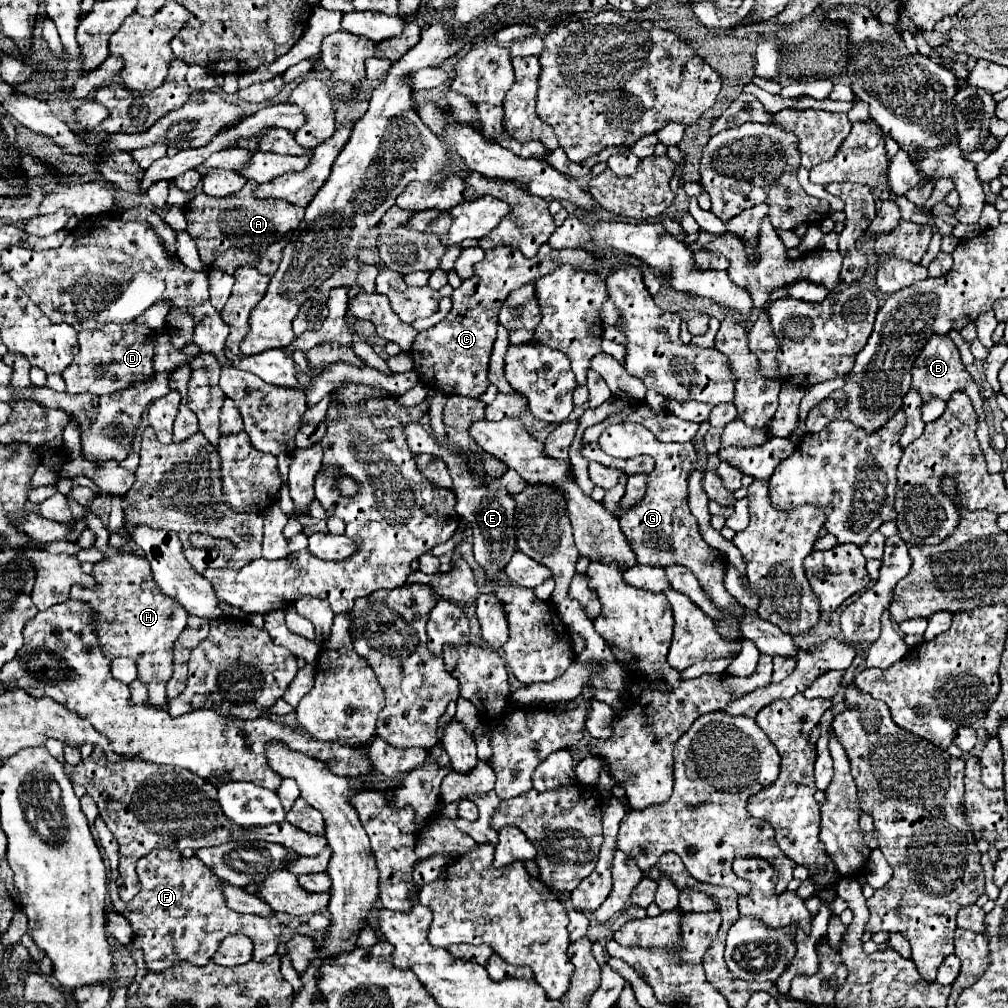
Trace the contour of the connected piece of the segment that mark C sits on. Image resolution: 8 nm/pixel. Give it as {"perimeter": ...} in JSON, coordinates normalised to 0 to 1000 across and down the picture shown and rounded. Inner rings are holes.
{"perimeter":[[[539,242],[529,256],[521,256],[515,248],[503,244],[493,244],[491,248],[481,252],[481,258],[469,264],[469,276],[461,276],[457,284],[449,288],[449,306],[441,313],[441,317],[414,331],[408,343],[408,355],[416,377],[422,379],[426,385],[439,387],[443,393],[455,391],[463,395],[475,395],[485,383],[481,367],[485,363],[485,351],[493,333],[493,313],[497,302],[507,288],[517,286],[523,280],[533,280],[533,276],[553,268],[559,262],[564,262],[570,268],[592,270],[600,262],[600,256],[594,256],[578,246],[551,248],[543,242]]]}

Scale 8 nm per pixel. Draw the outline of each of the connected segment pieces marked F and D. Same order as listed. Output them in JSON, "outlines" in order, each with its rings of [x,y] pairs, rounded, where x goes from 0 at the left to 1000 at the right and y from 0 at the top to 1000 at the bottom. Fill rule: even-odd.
{"outlines":[[[[152,843],[136,855],[140,875],[138,887],[130,895],[122,895],[118,887],[110,887],[110,895],[132,921],[132,938],[144,944],[148,962],[164,962],[178,952],[203,958],[221,931],[243,927],[253,937],[253,954],[271,948],[279,937],[279,915],[271,907],[259,911],[255,907],[237,907],[225,901],[219,885],[217,871],[207,865],[193,849],[180,851],[176,843]]],[[[108,321],[100,327],[78,329],[78,351],[64,365],[63,377],[68,391],[90,389],[96,393],[112,391],[132,379],[152,377],[154,329],[144,321]]]]}

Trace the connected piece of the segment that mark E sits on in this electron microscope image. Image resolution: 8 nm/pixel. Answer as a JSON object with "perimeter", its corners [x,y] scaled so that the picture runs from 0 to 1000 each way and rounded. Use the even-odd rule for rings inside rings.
{"perimeter":[[[406,419],[400,423],[402,427],[402,435],[404,435],[404,442],[406,446],[410,448],[426,448],[426,450],[432,450],[436,454],[439,454],[445,462],[445,470],[449,474],[449,488],[453,492],[453,500],[451,500],[451,506],[453,510],[457,512],[459,518],[467,520],[465,524],[469,526],[469,548],[471,548],[471,556],[477,560],[477,563],[481,565],[483,573],[487,575],[493,575],[493,569],[495,565],[501,563],[501,560],[505,558],[505,554],[509,552],[511,548],[511,530],[509,530],[509,506],[511,506],[511,498],[507,494],[507,490],[503,486],[487,486],[483,484],[483,480],[469,472],[461,460],[461,456],[447,448],[443,440],[438,440],[434,438],[432,433],[428,433],[418,421],[414,419]]]}

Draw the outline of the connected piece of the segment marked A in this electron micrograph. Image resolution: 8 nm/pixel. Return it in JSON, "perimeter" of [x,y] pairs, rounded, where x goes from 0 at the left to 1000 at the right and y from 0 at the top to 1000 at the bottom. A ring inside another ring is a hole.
{"perimeter":[[[245,181],[235,192],[223,196],[207,196],[199,190],[186,200],[186,230],[193,236],[203,266],[233,272],[237,264],[251,264],[259,272],[273,272],[279,260],[279,250],[287,240],[287,230],[295,228],[303,208],[275,196],[251,196],[255,185],[255,181]]]}

